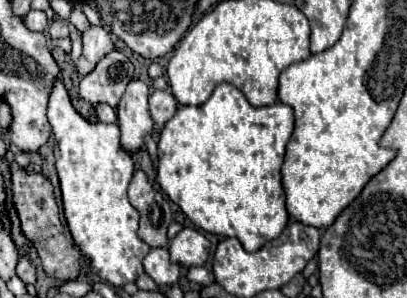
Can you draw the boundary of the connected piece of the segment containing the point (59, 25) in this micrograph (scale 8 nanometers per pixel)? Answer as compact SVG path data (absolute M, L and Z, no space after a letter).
M55 19L51 25L49 25L49 35L53 39L61 39L61 37L67 37L69 31L67 31L67 23L61 21L61 19Z

